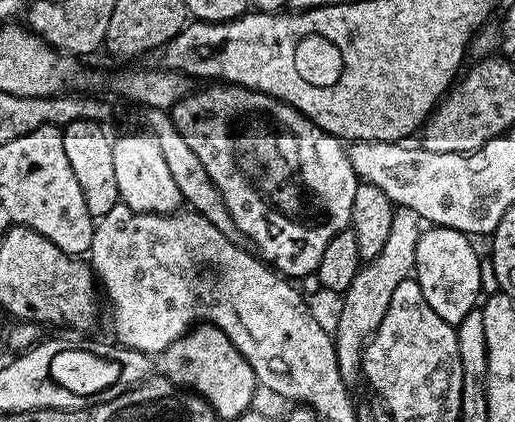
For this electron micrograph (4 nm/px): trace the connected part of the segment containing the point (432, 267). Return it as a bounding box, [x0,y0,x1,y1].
[413,227,482,326]

